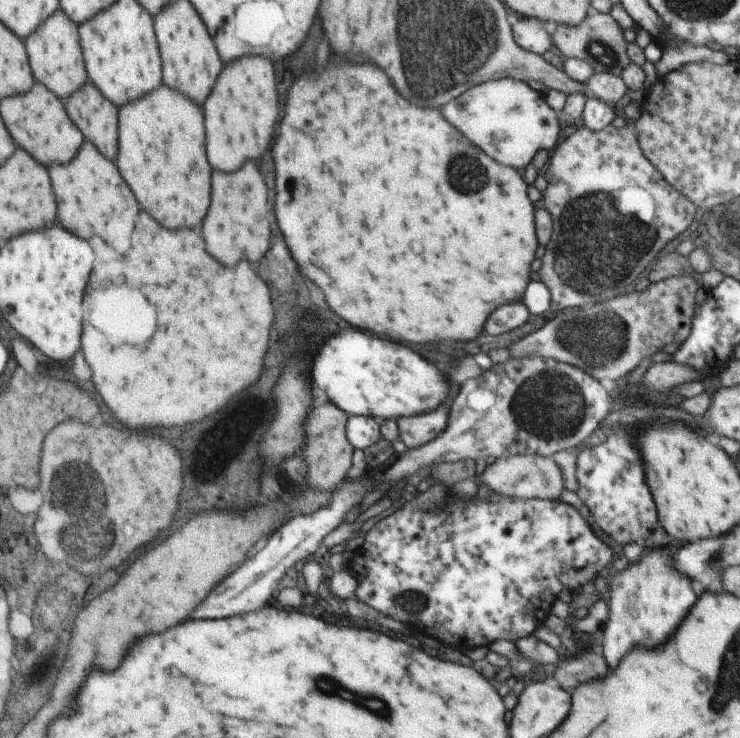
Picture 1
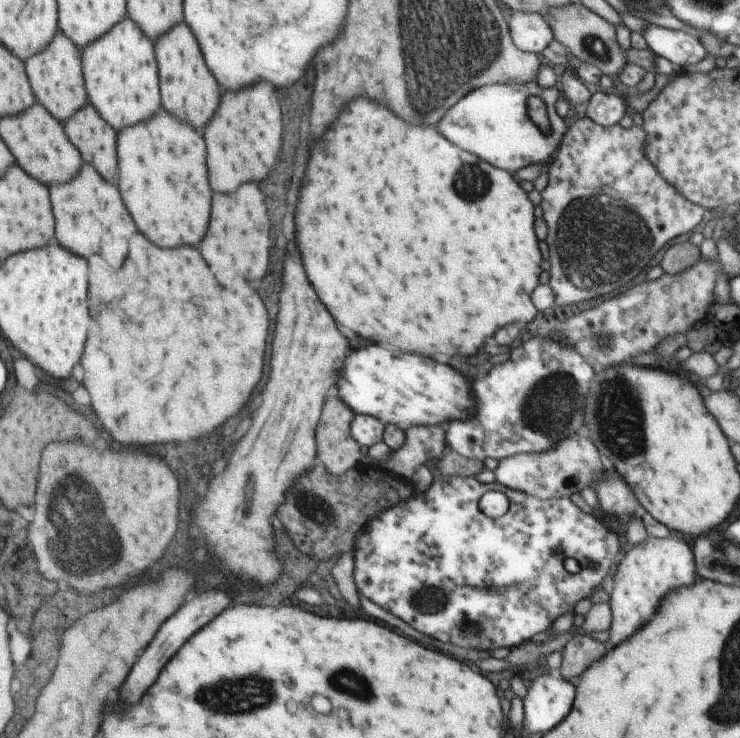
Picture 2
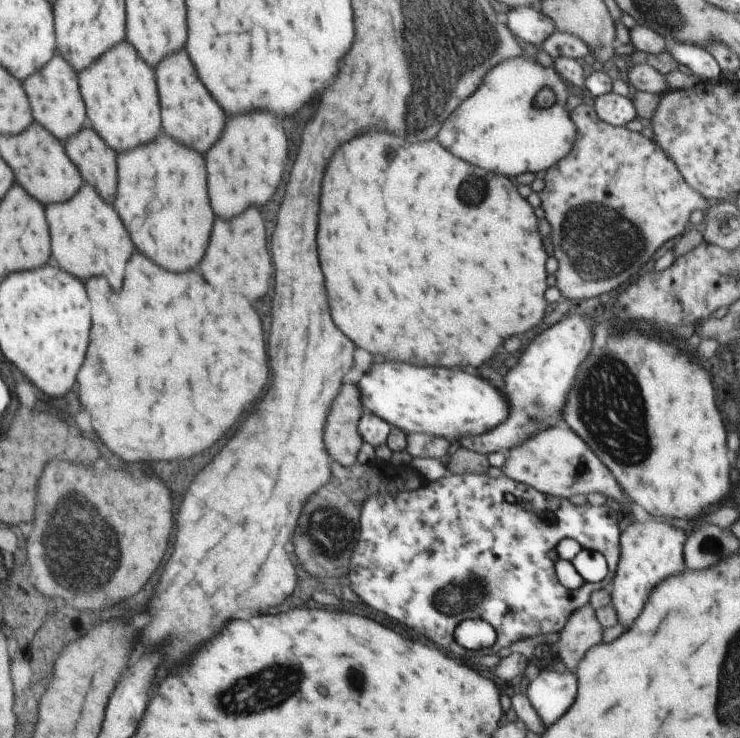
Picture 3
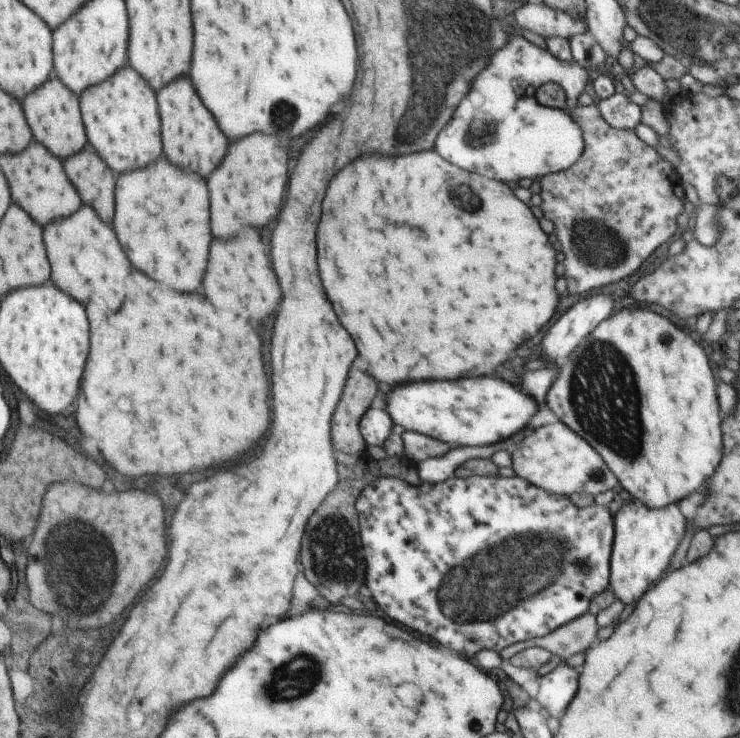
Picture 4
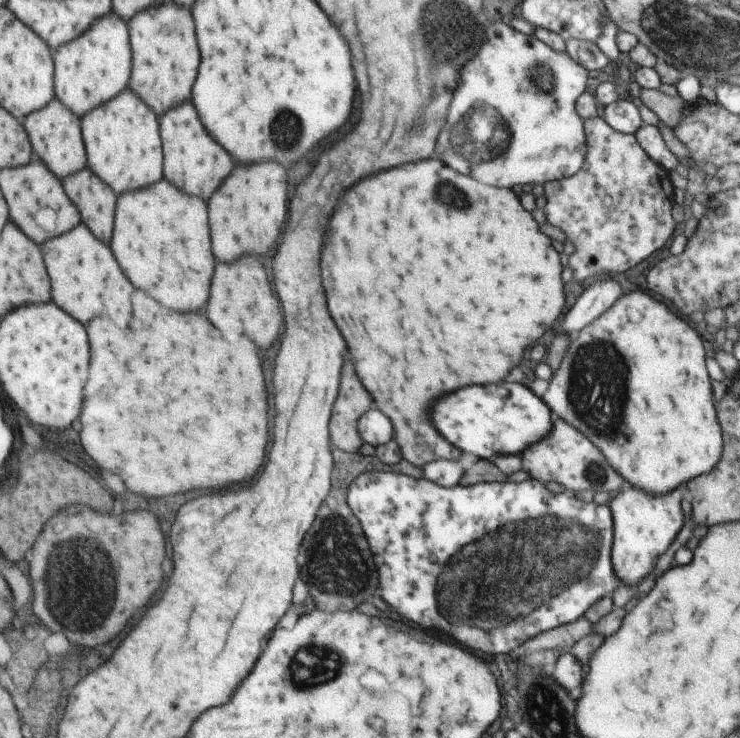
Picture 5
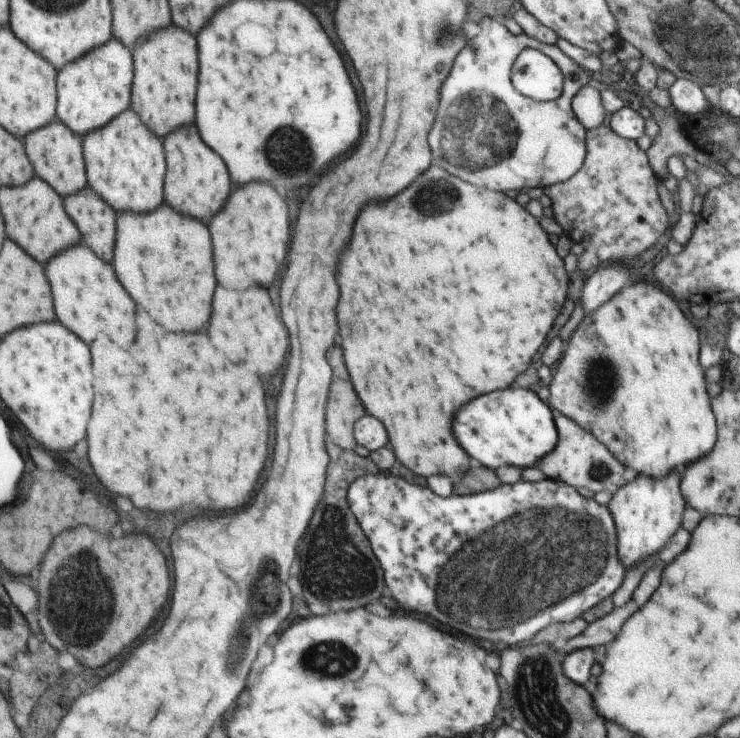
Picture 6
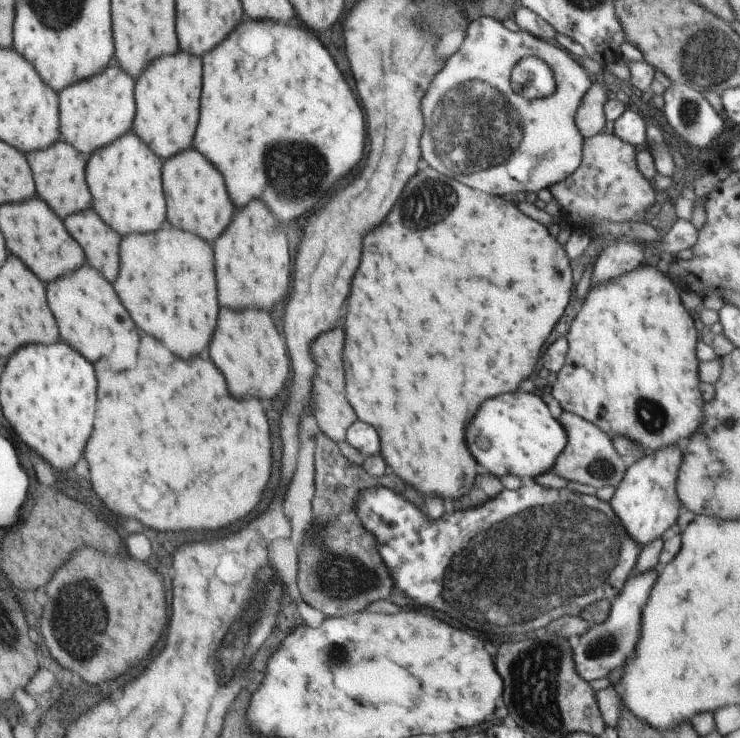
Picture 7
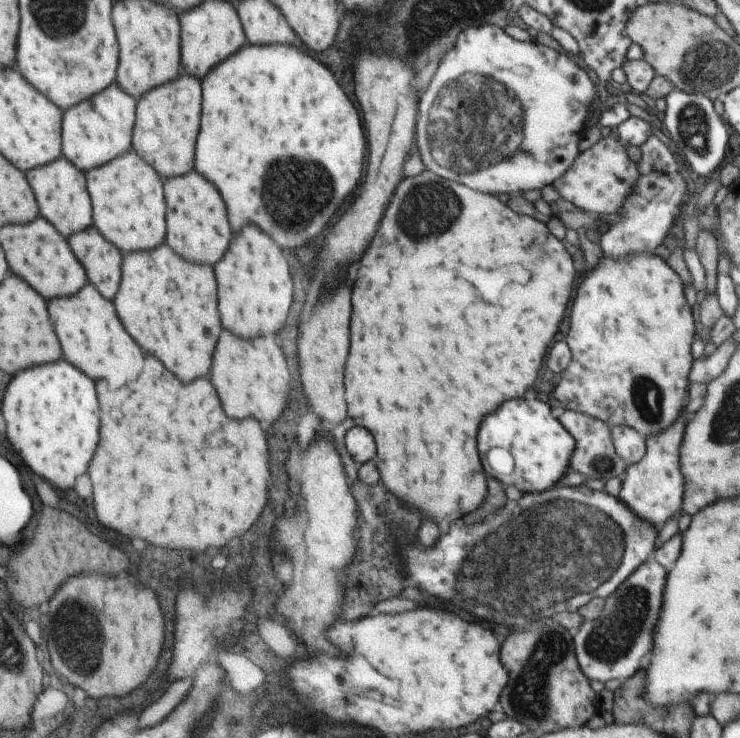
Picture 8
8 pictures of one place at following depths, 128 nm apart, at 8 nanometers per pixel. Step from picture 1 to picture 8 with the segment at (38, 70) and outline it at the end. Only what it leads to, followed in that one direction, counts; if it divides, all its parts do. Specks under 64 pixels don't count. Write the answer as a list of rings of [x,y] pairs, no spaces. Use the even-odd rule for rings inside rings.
[[[57,158],[52,165],[41,166],[40,169],[32,169],[26,173],[30,186],[38,190],[38,206],[40,216],[47,218],[56,228],[60,228],[62,234],[72,237],[93,226],[93,202],[90,202],[84,172],[67,158]]]

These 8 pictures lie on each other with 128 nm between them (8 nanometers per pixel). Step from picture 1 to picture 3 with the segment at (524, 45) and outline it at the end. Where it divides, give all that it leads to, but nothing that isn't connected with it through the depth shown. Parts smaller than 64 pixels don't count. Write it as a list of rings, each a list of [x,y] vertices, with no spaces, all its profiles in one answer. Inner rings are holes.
[[[532,6],[510,9],[506,22],[506,26],[516,38],[535,47],[540,46],[556,31],[554,22],[546,14],[535,10]]]

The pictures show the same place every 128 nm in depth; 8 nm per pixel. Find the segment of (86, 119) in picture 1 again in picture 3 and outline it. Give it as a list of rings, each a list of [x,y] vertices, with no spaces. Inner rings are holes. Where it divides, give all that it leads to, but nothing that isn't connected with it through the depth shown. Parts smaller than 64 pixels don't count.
[[[86,125],[78,138],[66,141],[74,162],[82,166],[82,178],[102,190],[102,198],[116,198],[116,152],[92,127]]]

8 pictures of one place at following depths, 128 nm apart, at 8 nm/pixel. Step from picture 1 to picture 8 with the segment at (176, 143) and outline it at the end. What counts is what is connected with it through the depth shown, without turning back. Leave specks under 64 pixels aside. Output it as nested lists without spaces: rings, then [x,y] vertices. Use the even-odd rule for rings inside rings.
[[[164,243],[158,250],[125,253],[121,286],[122,294],[118,294],[114,302],[118,302],[118,314],[122,314],[122,322],[126,322],[130,334],[138,338],[138,344],[160,358],[162,364],[184,382],[206,376],[214,344],[220,336],[212,266],[188,262]]]

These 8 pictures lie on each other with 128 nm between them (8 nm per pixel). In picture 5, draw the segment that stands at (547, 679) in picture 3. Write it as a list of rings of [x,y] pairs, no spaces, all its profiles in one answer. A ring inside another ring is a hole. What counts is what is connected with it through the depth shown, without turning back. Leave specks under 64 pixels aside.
[[[571,653],[559,654],[554,662],[555,668],[551,675],[552,678],[568,694],[578,700],[582,696],[582,683],[584,682],[581,662]]]

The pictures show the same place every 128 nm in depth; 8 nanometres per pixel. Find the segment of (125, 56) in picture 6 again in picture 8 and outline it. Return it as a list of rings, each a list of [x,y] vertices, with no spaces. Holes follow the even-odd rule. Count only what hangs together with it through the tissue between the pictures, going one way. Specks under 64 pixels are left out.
[[[114,83],[96,97],[66,110],[61,120],[62,156],[88,172],[109,165],[114,158],[126,154],[132,148],[136,107],[137,99]]]

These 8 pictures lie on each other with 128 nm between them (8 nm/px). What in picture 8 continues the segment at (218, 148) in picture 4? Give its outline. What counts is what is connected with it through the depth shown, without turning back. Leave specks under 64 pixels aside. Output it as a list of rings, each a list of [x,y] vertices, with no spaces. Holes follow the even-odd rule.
[[[192,170],[188,174],[178,174],[178,178],[166,182],[165,201],[168,203],[165,243],[174,250],[180,250],[194,262],[218,262],[232,240],[232,230],[228,224],[224,200],[216,192],[216,188],[196,170]]]

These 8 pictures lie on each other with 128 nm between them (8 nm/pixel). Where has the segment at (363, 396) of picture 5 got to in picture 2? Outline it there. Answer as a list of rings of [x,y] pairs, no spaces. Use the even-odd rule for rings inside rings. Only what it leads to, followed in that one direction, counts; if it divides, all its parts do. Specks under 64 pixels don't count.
[[[328,396],[316,428],[316,444],[318,458],[331,476],[340,477],[353,466],[367,464],[367,454],[361,452],[360,444],[352,438],[353,420],[354,412],[346,404],[336,396]]]

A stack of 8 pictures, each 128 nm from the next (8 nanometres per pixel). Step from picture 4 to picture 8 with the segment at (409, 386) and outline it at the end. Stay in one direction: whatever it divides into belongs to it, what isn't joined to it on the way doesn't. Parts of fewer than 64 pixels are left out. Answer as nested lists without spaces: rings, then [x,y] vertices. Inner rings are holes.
[[[506,400],[500,404],[500,408],[486,416],[486,422],[482,422],[482,430],[478,432],[478,450],[480,460],[486,470],[486,474],[498,478],[506,486],[515,486],[522,492],[542,492],[552,490],[560,485],[561,479],[570,468],[570,456],[574,454],[576,442],[571,434],[568,434],[560,421],[552,416],[552,410],[547,403],[535,400]]]

